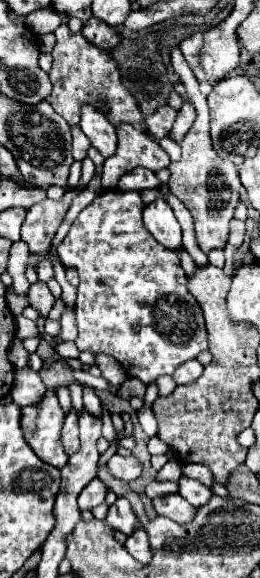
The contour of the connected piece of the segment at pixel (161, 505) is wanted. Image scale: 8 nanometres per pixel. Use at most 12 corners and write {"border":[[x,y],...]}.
{"border":[[179,494],[153,498],[159,516],[177,524],[191,522],[195,506]]}

